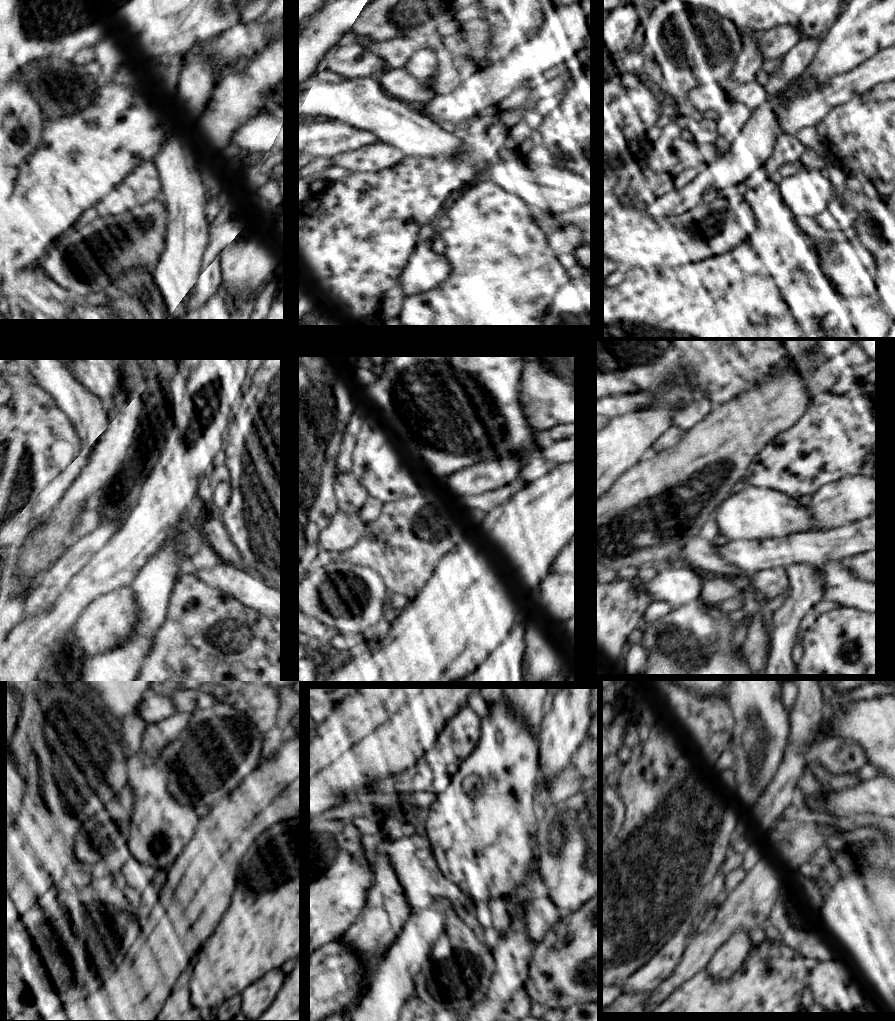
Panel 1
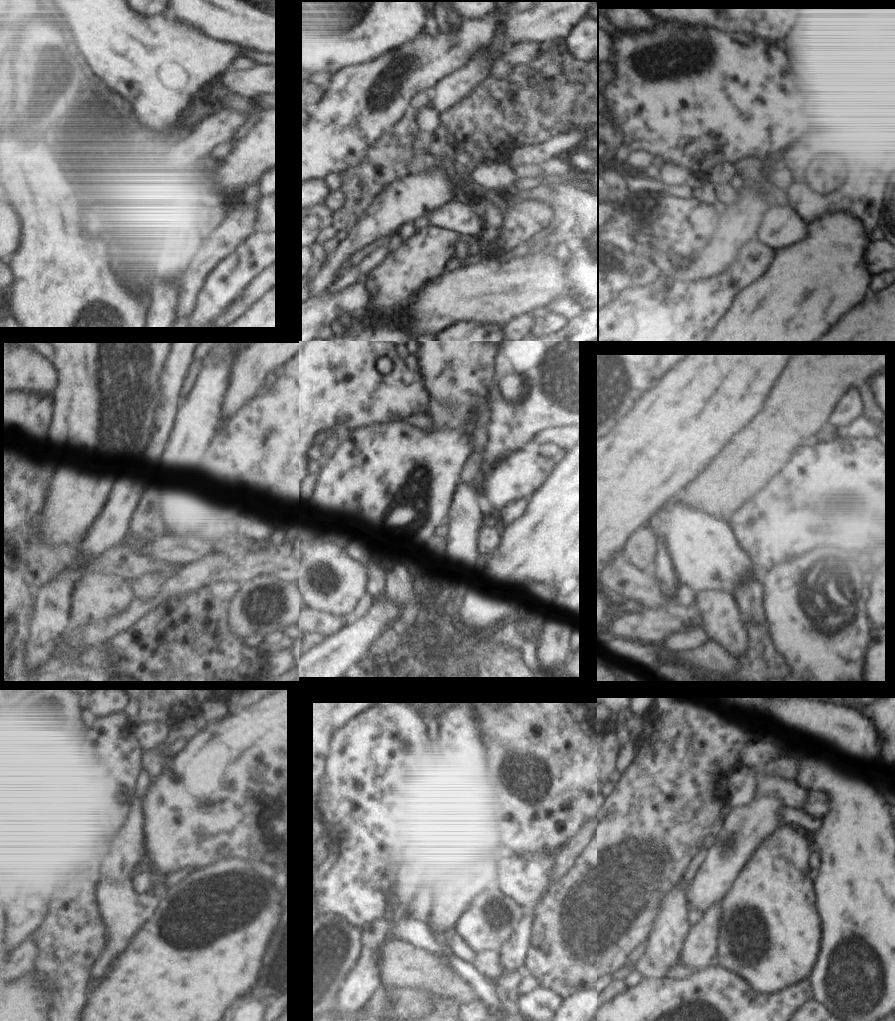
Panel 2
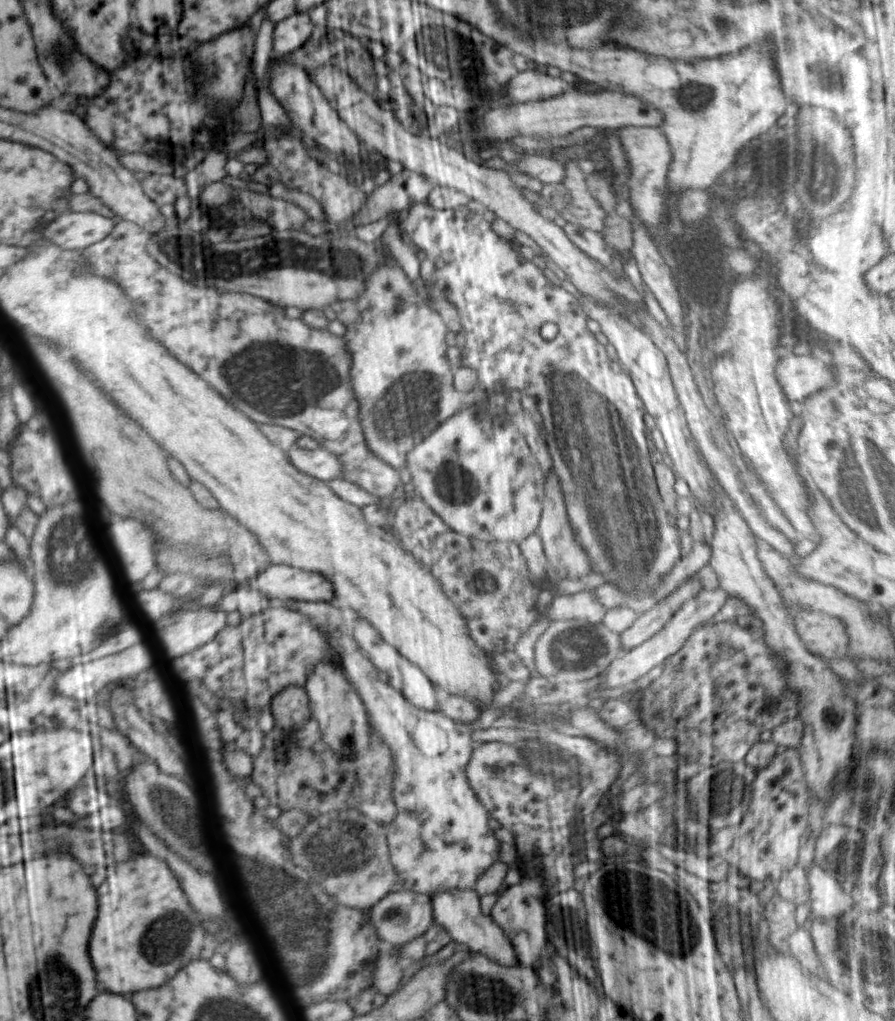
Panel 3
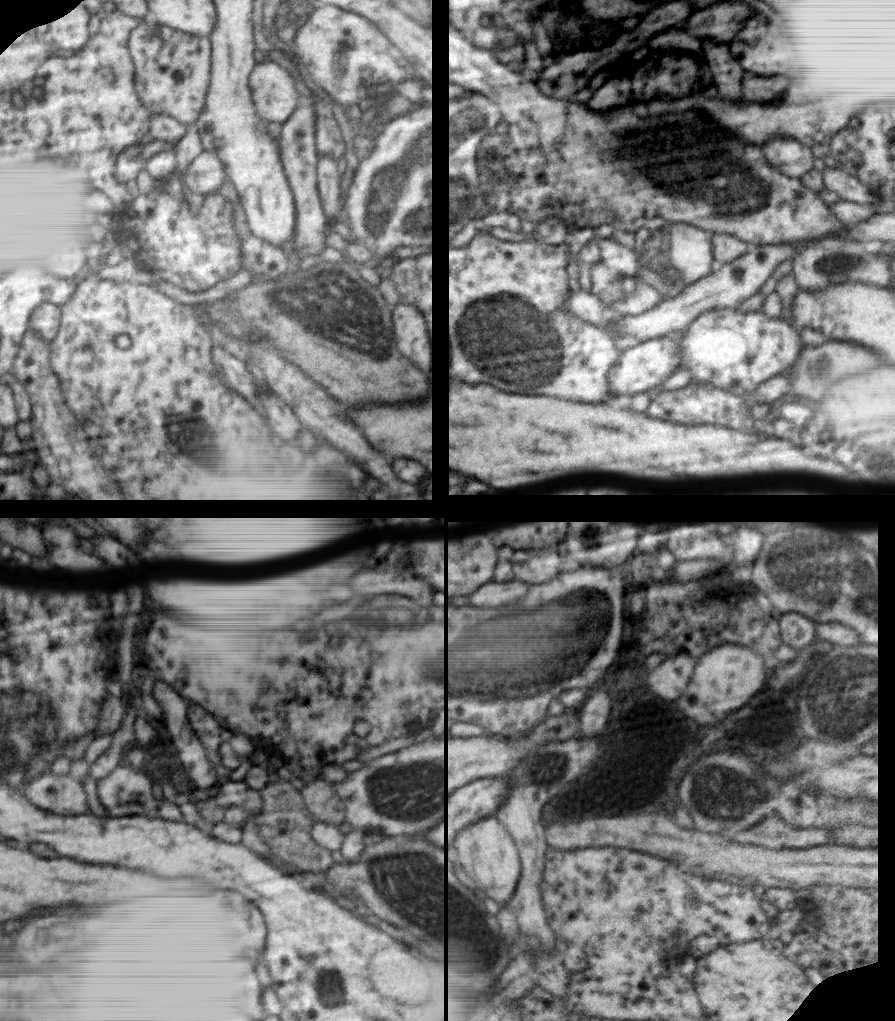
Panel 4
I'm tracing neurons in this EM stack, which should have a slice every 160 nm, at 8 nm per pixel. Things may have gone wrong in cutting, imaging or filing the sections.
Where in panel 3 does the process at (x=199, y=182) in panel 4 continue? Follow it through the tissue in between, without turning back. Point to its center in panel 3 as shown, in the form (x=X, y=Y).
(x=78, y=552)

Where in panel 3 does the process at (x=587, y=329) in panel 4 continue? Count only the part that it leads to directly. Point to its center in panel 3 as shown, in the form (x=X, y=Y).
(x=270, y=650)

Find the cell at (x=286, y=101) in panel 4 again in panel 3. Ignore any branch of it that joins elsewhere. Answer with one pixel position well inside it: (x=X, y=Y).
(x=9, y=590)

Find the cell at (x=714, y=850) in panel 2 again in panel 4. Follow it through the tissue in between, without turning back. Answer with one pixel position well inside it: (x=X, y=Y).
(x=408, y=191)

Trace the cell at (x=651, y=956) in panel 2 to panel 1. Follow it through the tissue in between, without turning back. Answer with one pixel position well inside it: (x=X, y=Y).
(x=730, y=957)

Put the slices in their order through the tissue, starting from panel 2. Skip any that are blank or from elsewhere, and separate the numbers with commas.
2, 3, 1, 4

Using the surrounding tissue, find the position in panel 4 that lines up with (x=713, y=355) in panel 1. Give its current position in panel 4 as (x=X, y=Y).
(x=174, y=385)

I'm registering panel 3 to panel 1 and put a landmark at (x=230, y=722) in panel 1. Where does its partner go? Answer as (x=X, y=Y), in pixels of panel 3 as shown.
(x=712, y=769)

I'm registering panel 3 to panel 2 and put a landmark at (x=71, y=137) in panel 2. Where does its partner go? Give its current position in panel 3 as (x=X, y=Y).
(x=786, y=181)

